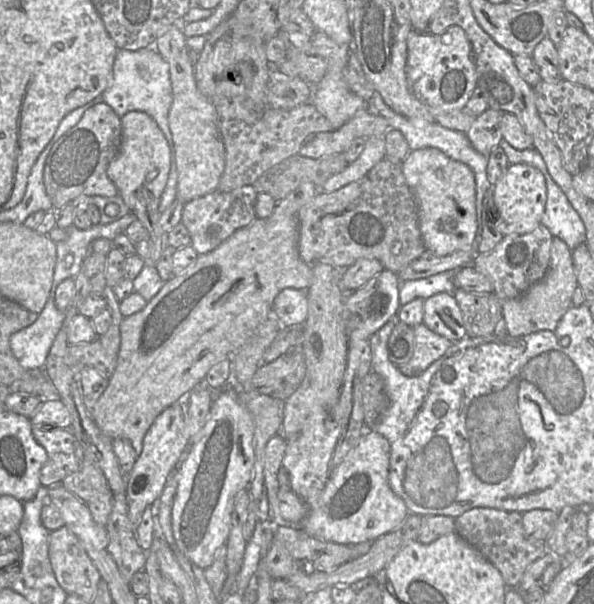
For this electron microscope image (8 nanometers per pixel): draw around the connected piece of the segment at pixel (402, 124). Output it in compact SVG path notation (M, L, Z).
M375 94L366 101L367 112L380 115L386 118L389 122L390 129L398 130L405 137L411 151L422 148L437 148L451 159L466 164L473 171L476 180L476 206L478 222L486 221L485 209L482 205L482 200L486 195L487 190L492 186L487 178L488 157L476 151L471 145L466 134L457 130L448 129L436 122L428 122L425 120L411 120L395 113L387 106L379 94Z

